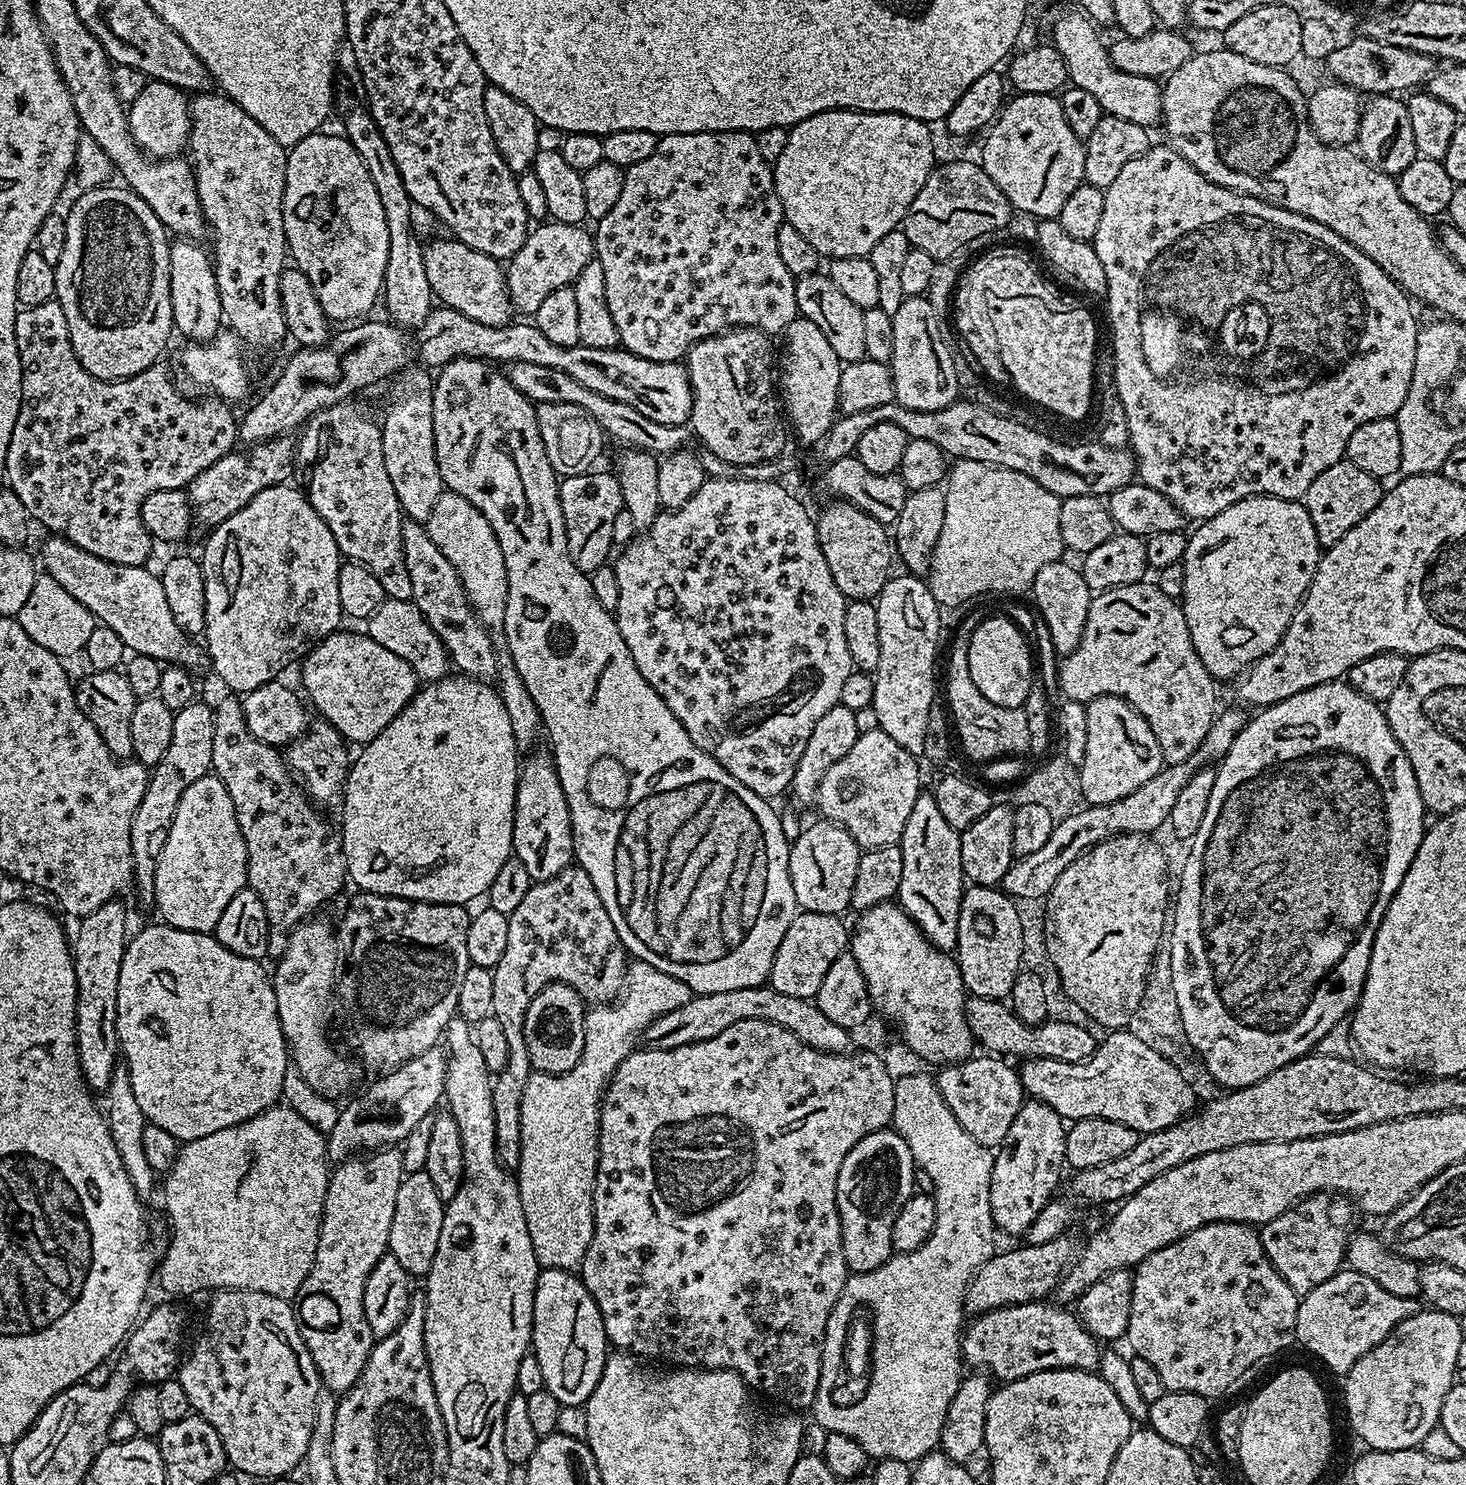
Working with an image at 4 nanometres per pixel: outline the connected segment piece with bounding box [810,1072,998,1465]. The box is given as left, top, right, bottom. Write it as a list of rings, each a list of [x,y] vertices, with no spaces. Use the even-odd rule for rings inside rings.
[[[912,1072],[909,1076],[899,1077],[896,1080],[896,1085],[894,1086],[894,1114],[892,1115],[891,1127],[903,1138],[906,1146],[910,1146],[912,1161],[916,1163],[917,1169],[929,1175],[930,1182],[932,1183],[930,1192],[936,1198],[938,1218],[934,1218],[934,1230],[930,1234],[930,1238],[926,1238],[926,1242],[922,1246],[918,1246],[918,1250],[895,1253],[882,1266],[878,1266],[878,1270],[854,1272],[849,1275],[848,1281],[844,1284],[844,1289],[840,1295],[840,1300],[834,1302],[834,1310],[830,1310],[830,1318],[826,1322],[826,1328],[847,1328],[863,1305],[869,1305],[869,1307],[873,1308],[873,1323],[871,1325],[872,1369],[870,1370],[870,1374],[864,1378],[864,1386],[872,1386],[872,1388],[864,1388],[860,1392],[860,1383],[858,1380],[853,1381],[850,1388],[853,1393],[859,1394],[855,1397],[857,1400],[852,1400],[849,1404],[835,1404],[832,1401],[834,1400],[834,1393],[831,1390],[822,1388],[822,1384],[818,1384],[818,1390],[814,1394],[814,1402],[812,1403],[810,1412],[811,1415],[816,1415],[816,1420],[824,1427],[823,1431],[825,1433],[837,1432],[838,1434],[846,1434],[846,1438],[854,1438],[854,1442],[858,1442],[858,1446],[862,1446],[862,1450],[866,1450],[866,1454],[873,1461],[898,1458],[902,1462],[911,1465],[913,1462],[928,1455],[928,1453],[937,1451],[940,1435],[942,1434],[942,1426],[946,1422],[946,1410],[950,1410],[950,1402],[954,1402],[954,1394],[958,1394],[958,1386],[966,1372],[966,1364],[962,1359],[962,1329],[966,1324],[964,1295],[968,1292],[968,1284],[972,1280],[972,1275],[997,1251],[996,1236],[998,1237],[998,1229],[990,1210],[990,1174],[992,1173],[993,1153],[989,1149],[983,1148],[973,1136],[966,1134],[962,1122],[958,1122],[958,1118],[954,1118],[950,1106],[946,1106],[942,1094],[938,1090],[936,1081],[931,1075],[923,1076],[920,1072]],[[884,1358],[890,1360],[890,1380],[884,1378],[884,1362],[886,1362]]]

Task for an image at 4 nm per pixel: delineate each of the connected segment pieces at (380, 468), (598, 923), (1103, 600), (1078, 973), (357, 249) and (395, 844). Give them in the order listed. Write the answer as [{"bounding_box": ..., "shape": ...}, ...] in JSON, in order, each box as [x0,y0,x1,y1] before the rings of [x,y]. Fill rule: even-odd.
[{"bounding_box":[296,398,412,599],"shape":[[[360,398],[321,408],[308,418],[299,433],[296,463],[300,466],[312,464],[306,495],[322,522],[330,526],[341,557],[366,566],[366,570],[382,582],[387,599],[412,599],[402,548],[402,526],[406,517],[400,510],[398,494],[394,494],[390,474],[386,474],[377,417],[376,420],[372,417],[371,410]]]},{"bounding_box":[492,866,630,1170],"shape":[[[569,866],[562,874],[554,874],[549,880],[537,880],[526,890],[526,898],[522,898],[519,906],[508,916],[508,932],[506,950],[502,953],[502,962],[492,969],[494,978],[494,1010],[492,1016],[498,1018],[502,1031],[506,1033],[506,1043],[510,1046],[508,1064],[495,1073],[492,1086],[494,1098],[494,1134],[496,1149],[500,1163],[509,1170],[515,1170],[520,1161],[522,1140],[522,1090],[526,1090],[529,1078],[527,1071],[520,1072],[522,1064],[522,1037],[524,1019],[530,1002],[547,984],[565,984],[574,990],[589,1005],[599,1006],[615,1001],[623,993],[624,977],[628,975],[630,963],[629,953],[624,943],[618,938],[618,930],[614,930],[614,922],[610,922],[610,914],[606,914],[606,906],[602,906],[602,898],[598,898],[598,890],[594,890],[594,882],[590,882],[590,874],[578,866]]]},{"bounding_box":[1058,582,1218,765],"shape":[[[1155,582],[1127,584],[1097,592],[1089,602],[1085,629],[1077,648],[1063,657],[1058,668],[1058,688],[1070,700],[1093,696],[1118,696],[1134,711],[1142,714],[1158,740],[1165,765],[1182,764],[1198,750],[1206,730],[1210,730],[1218,715],[1216,688],[1218,681],[1202,666],[1202,658],[1190,642],[1190,630],[1186,626],[1184,609],[1172,600]]]},{"bounding_box":[1044,835,1170,1030],"shape":[[[1151,835],[1147,836],[1112,836],[1093,848],[1087,848],[1081,856],[1054,882],[1054,890],[1046,897],[1044,910],[1044,952],[1046,959],[1054,962],[1054,970],[1058,970],[1058,978],[1066,990],[1066,994],[1073,1002],[1092,1019],[1093,1025],[1101,1024],[1104,1030],[1124,1030],[1130,1022],[1130,1016],[1138,1007],[1142,999],[1143,988],[1147,984],[1148,972],[1151,970],[1152,960],[1155,958],[1156,947],[1166,932],[1166,921],[1170,916],[1170,892],[1168,896],[1168,860],[1164,852],[1155,844]]]},{"bounding_box":[282,130,390,322],"shape":[[[321,130],[312,136],[302,138],[295,146],[287,149],[286,186],[284,187],[284,205],[282,218],[284,219],[284,233],[288,243],[288,256],[295,267],[310,278],[310,286],[314,294],[318,294],[318,302],[322,302],[322,310],[327,314],[329,321],[344,320],[342,322],[356,322],[367,317],[375,304],[381,299],[384,291],[384,275],[386,274],[386,254],[390,254],[390,230],[386,230],[386,210],[382,210],[382,201],[378,198],[378,190],[374,190],[374,181],[370,178],[370,170],[366,170],[366,162],[354,150],[354,146],[343,135],[327,136],[327,131]]]},{"bounding_box":[338,674,518,905],"shape":[[[449,674],[443,680],[433,680],[425,683],[423,687],[417,691],[412,697],[412,701],[406,705],[398,714],[398,718],[394,718],[394,722],[390,722],[390,726],[386,726],[386,730],[382,730],[382,734],[378,734],[378,738],[374,738],[369,744],[363,745],[359,749],[360,757],[355,757],[354,763],[348,769],[348,777],[344,783],[344,791],[342,793],[342,801],[344,800],[344,821],[338,824],[340,844],[344,848],[344,857],[346,858],[346,866],[348,867],[348,880],[356,883],[355,886],[361,892],[369,892],[370,894],[382,894],[383,896],[393,896],[394,898],[406,898],[407,900],[421,900],[422,902],[434,902],[435,904],[463,904],[471,905],[471,900],[476,900],[487,893],[490,882],[494,882],[498,870],[502,870],[502,862],[506,862],[509,856],[513,855],[512,851],[512,835],[514,834],[514,806],[516,805],[516,782],[518,779],[518,753],[516,751],[516,743],[514,742],[514,730],[510,730],[510,714],[506,714],[506,706],[502,702],[499,691],[491,683],[483,680],[476,680],[474,677],[465,676],[463,674]]]}]

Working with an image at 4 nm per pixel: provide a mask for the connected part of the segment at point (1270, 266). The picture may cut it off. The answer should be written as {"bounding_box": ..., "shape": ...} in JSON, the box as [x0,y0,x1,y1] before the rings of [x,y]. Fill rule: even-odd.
{"bounding_box":[1092,146,1418,522],"shape":[[[1149,146],[1142,154],[1138,154],[1138,158],[1126,162],[1126,166],[1122,166],[1118,178],[1114,178],[1114,182],[1110,182],[1110,186],[1104,189],[1106,206],[1102,206],[1102,219],[1098,226],[1098,234],[1094,234],[1092,239],[1098,259],[1102,262],[1102,267],[1106,269],[1108,324],[1112,327],[1112,360],[1116,363],[1114,390],[1122,402],[1122,410],[1126,410],[1128,444],[1132,455],[1136,457],[1136,476],[1139,483],[1150,486],[1150,490],[1158,490],[1158,494],[1164,494],[1166,498],[1170,498],[1170,502],[1174,502],[1177,510],[1192,522],[1203,522],[1214,518],[1214,514],[1222,514],[1222,510],[1226,510],[1226,506],[1234,506],[1234,502],[1242,502],[1251,496],[1277,496],[1283,500],[1300,500],[1306,494],[1306,490],[1310,490],[1310,482],[1314,482],[1314,478],[1318,478],[1318,474],[1322,474],[1322,470],[1330,470],[1330,466],[1345,459],[1346,442],[1350,442],[1350,434],[1354,434],[1354,430],[1358,430],[1358,426],[1363,426],[1365,422],[1374,422],[1378,418],[1395,417],[1402,402],[1406,402],[1406,394],[1410,390],[1410,378],[1414,378],[1414,354],[1416,353],[1418,331],[1416,316],[1412,313],[1413,301],[1408,293],[1399,284],[1395,284],[1373,260],[1366,258],[1366,254],[1362,254],[1362,250],[1358,250],[1353,244],[1346,242],[1338,234],[1334,234],[1334,230],[1330,230],[1319,224],[1318,221],[1306,218],[1302,214],[1292,212],[1288,208],[1280,208],[1277,204],[1267,204],[1265,200],[1260,200],[1257,196],[1244,196],[1241,192],[1218,186],[1207,180],[1198,170],[1194,170],[1194,166],[1190,166],[1190,162],[1186,162],[1186,158],[1182,158],[1182,154],[1178,154],[1170,146],[1163,147]]]}

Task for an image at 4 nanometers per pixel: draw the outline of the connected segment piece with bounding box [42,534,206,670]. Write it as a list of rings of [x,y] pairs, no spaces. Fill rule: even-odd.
[[[52,534],[49,535],[47,538],[49,540],[46,541],[44,544],[44,564],[42,560],[43,571],[47,573],[47,575],[52,576],[54,578],[54,582],[58,582],[58,586],[62,586],[65,590],[67,590],[67,592],[73,595],[74,598],[78,598],[78,602],[82,602],[82,606],[86,606],[86,610],[90,610],[93,616],[96,617],[97,621],[99,621],[99,623],[110,626],[110,630],[114,630],[114,634],[118,634],[118,638],[122,638],[125,649],[127,649],[129,653],[138,656],[149,656],[150,658],[154,658],[155,660],[167,662],[169,665],[180,665],[181,667],[187,668],[189,670],[196,670],[196,667],[198,667],[200,663],[205,663],[205,649],[201,647],[199,643],[197,643],[198,645],[196,645],[196,642],[193,642],[190,639],[188,633],[182,631],[182,629],[178,626],[178,622],[174,622],[174,614],[170,614],[170,605],[166,603],[166,590],[162,590],[162,582],[160,581],[159,575],[157,575],[155,571],[152,573],[150,570],[151,567],[122,566],[121,564],[115,564],[114,562],[106,562],[102,558],[98,558],[94,554],[90,554],[89,552],[87,552],[86,550],[82,550],[78,546],[74,546],[74,542],[70,542],[64,536]]]

